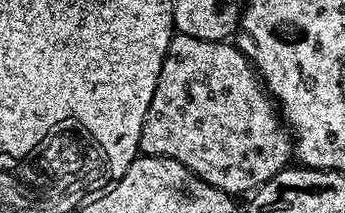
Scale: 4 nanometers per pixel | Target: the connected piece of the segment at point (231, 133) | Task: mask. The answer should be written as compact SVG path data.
M174 34L159 73L149 111L143 121L139 147L146 155L168 155L184 163L190 171L230 195L252 192L273 178L290 162L291 135L279 114L278 104L263 86L259 72L233 43L224 38L200 39L195 35Z

